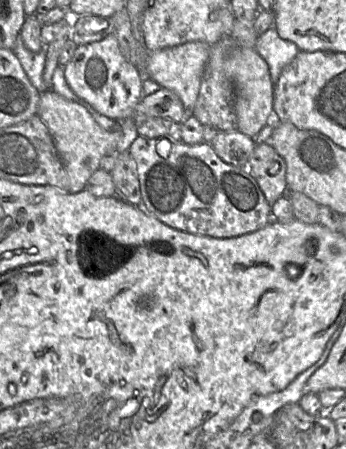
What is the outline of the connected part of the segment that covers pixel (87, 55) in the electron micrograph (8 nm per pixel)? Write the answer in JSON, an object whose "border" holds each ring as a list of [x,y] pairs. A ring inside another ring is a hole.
{"border":[[[112,32],[100,41],[77,46],[73,57],[64,67],[64,75],[67,84],[79,98],[88,102],[98,113],[118,122],[133,117],[143,98],[140,73],[121,54]]]}

